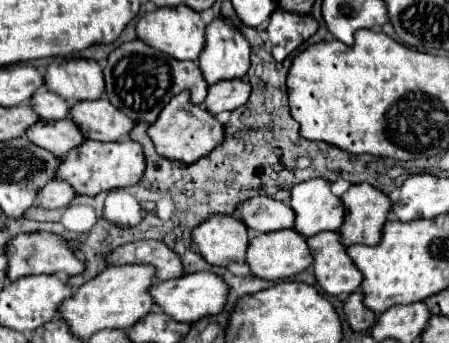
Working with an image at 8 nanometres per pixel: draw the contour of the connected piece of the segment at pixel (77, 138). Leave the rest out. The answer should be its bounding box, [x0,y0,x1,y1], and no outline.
[27,117,83,157]

